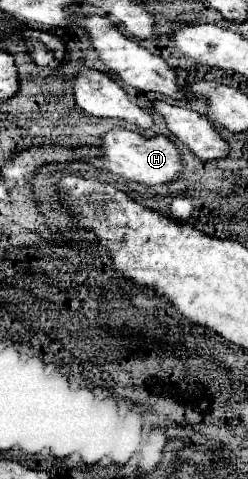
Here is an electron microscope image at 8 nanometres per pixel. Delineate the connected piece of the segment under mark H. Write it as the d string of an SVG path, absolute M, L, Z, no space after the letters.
M115 126L105 136L101 136L101 146L99 148L101 148L103 156L89 158L87 162L91 162L93 166L99 166L103 170L109 170L113 174L125 176L127 180L141 182L145 186L157 186L157 184L163 184L163 182L173 182L173 180L183 178L181 176L183 162L181 162L179 150L163 134L147 136L143 132L131 132L131 130L123 128L123 126Z

